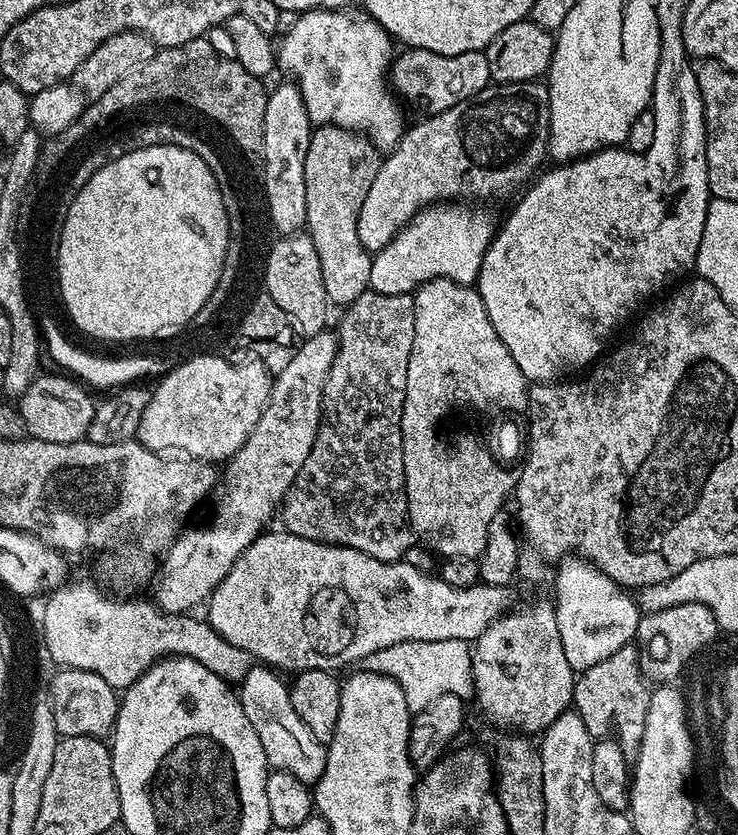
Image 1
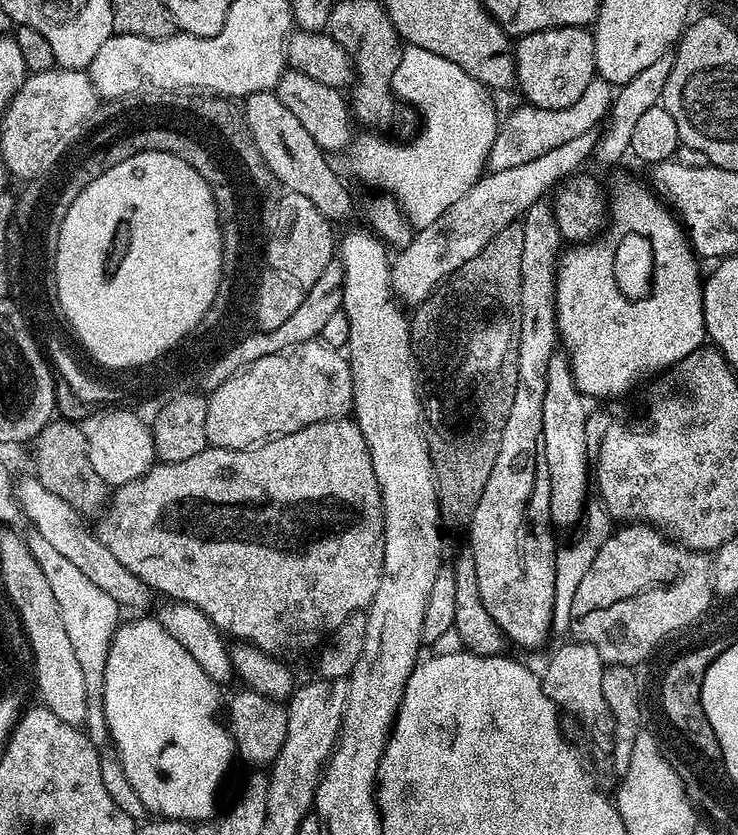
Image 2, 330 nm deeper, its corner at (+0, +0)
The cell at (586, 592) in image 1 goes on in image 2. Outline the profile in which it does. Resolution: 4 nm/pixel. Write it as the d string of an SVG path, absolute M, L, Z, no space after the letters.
M557 352L554 353L550 358L550 363L547 367L547 378L546 378L546 393L545 393L545 401L543 403L542 408L542 424L543 424L543 444L546 446L546 464L547 470L550 473L550 502L548 503L547 507L551 512L550 522L555 527L562 527L568 528L574 525L576 522L577 524L583 519L583 516L586 512L586 507L589 501L588 497L588 488L592 486L592 464L590 461L590 456L588 460L588 410L586 408L587 399L585 398L584 394L577 390L577 384L573 380L573 372L572 367L569 365L568 357L565 353Z

